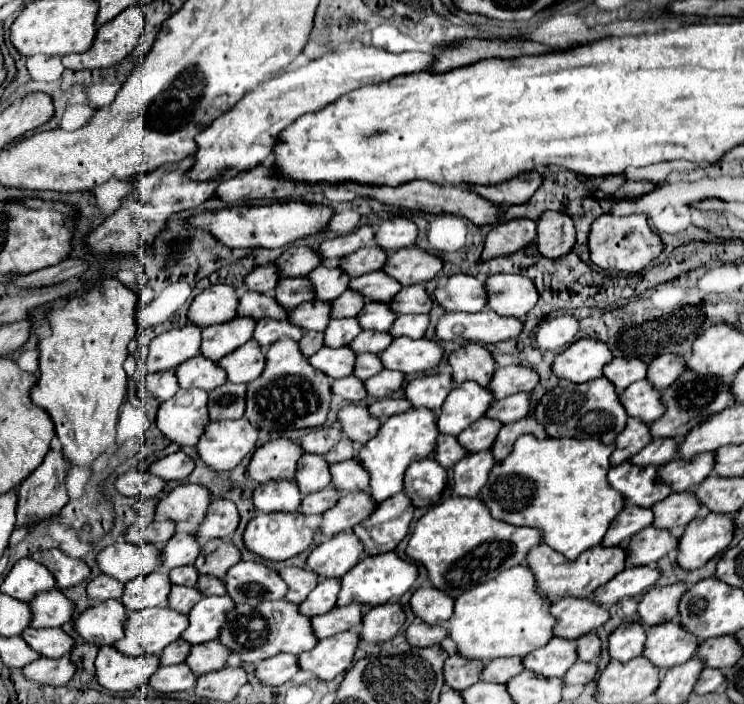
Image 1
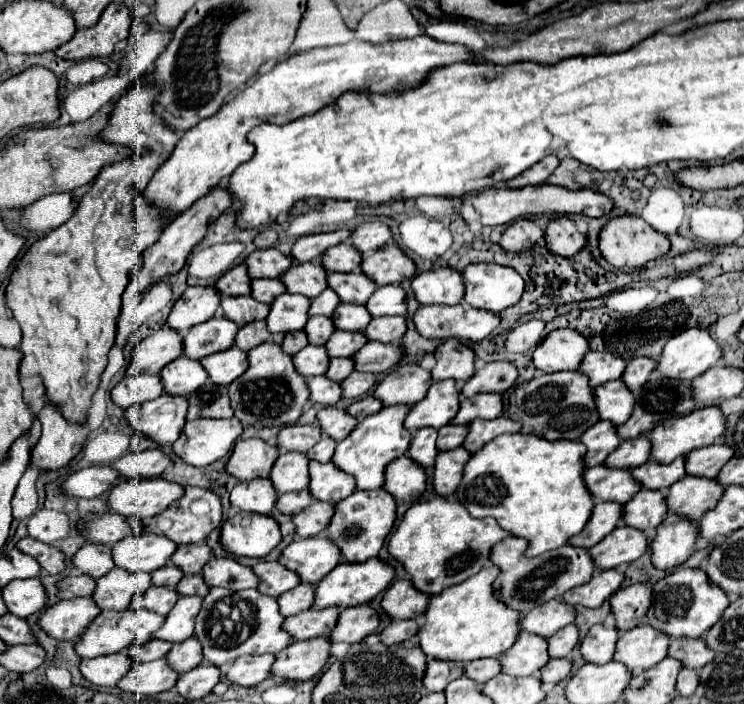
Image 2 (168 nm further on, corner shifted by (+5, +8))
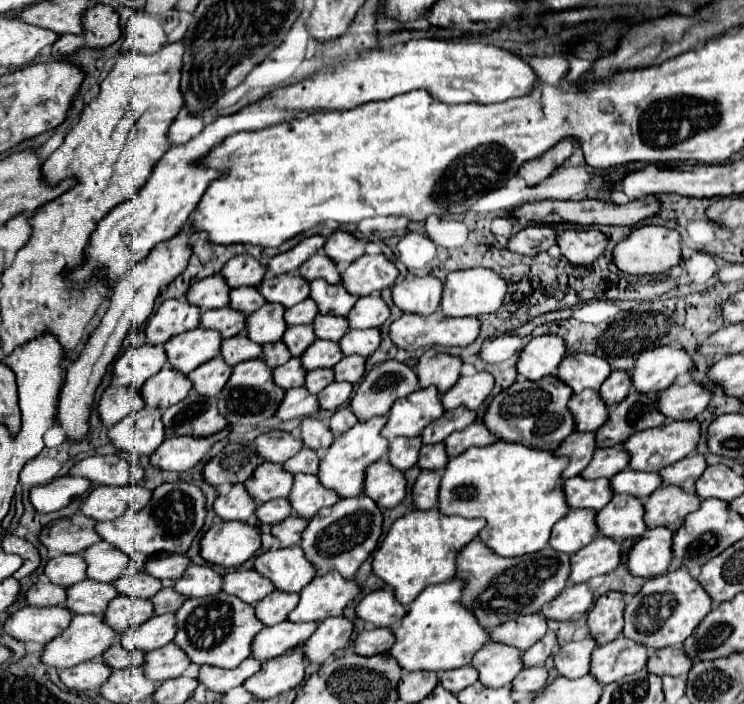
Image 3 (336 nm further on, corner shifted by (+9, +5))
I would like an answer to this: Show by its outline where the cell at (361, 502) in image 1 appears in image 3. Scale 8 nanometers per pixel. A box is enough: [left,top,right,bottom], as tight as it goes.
[272,514,308,548]

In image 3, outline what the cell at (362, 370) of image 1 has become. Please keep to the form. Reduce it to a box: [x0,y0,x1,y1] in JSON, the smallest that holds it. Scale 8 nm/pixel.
[304,370,332,394]

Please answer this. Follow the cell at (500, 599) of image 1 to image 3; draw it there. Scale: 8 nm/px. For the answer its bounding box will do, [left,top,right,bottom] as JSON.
[386,578,488,672]

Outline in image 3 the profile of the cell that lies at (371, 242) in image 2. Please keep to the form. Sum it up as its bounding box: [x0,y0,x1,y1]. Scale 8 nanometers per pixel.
[324,232,366,266]

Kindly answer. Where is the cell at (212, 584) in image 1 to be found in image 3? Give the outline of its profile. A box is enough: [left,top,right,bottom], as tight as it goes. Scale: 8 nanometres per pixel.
[150,586,184,616]

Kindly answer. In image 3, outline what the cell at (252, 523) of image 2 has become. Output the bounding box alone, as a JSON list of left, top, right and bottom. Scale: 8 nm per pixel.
[200,522,260,568]

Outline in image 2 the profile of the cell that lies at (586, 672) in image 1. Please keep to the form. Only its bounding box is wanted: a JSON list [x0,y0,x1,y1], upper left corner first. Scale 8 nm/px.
[540,659,572,685]

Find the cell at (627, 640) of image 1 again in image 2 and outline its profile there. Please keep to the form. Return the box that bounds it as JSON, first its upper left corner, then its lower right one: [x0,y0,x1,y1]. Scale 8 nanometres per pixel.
[580,623,620,663]

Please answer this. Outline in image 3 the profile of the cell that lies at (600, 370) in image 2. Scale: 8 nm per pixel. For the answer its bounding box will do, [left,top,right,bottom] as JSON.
[556,354,612,394]

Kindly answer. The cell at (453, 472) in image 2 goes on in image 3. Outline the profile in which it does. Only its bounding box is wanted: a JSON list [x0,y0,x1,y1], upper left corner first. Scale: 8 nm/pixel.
[412,472,440,510]

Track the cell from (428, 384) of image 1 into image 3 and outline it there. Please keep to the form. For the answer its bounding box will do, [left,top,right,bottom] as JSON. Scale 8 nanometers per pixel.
[350,360,418,422]

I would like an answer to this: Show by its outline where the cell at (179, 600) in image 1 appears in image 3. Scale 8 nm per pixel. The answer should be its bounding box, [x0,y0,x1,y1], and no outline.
[102,594,152,634]

